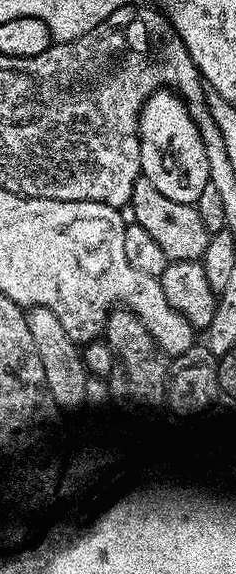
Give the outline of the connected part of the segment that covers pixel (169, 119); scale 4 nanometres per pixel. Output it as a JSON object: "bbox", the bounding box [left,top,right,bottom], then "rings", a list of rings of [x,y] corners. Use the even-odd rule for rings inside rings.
{"bbox":[139,89,211,203],"rings":[[[156,89],[139,112],[139,168],[142,177],[150,180],[157,192],[178,202],[195,203],[201,188],[211,181],[205,144],[190,105],[170,89]]]}

